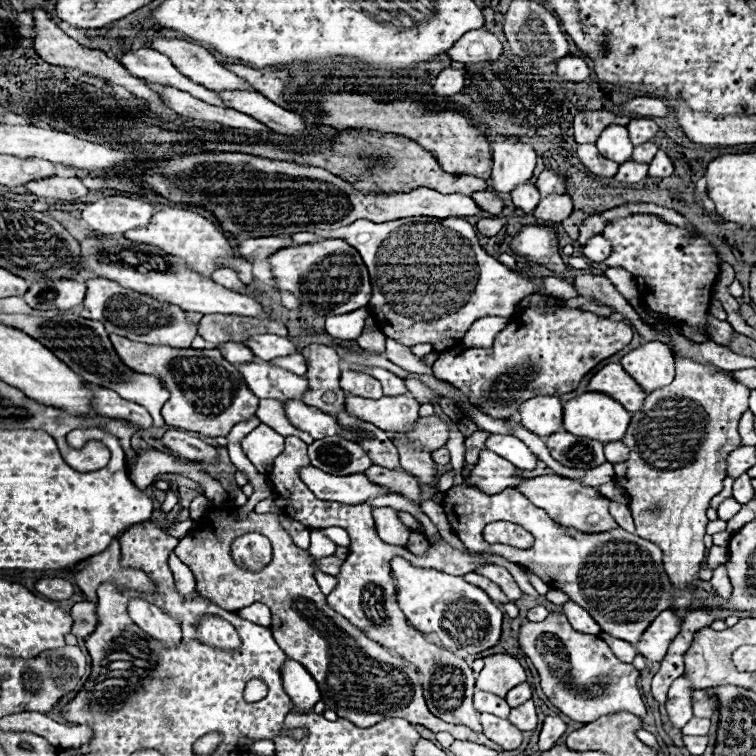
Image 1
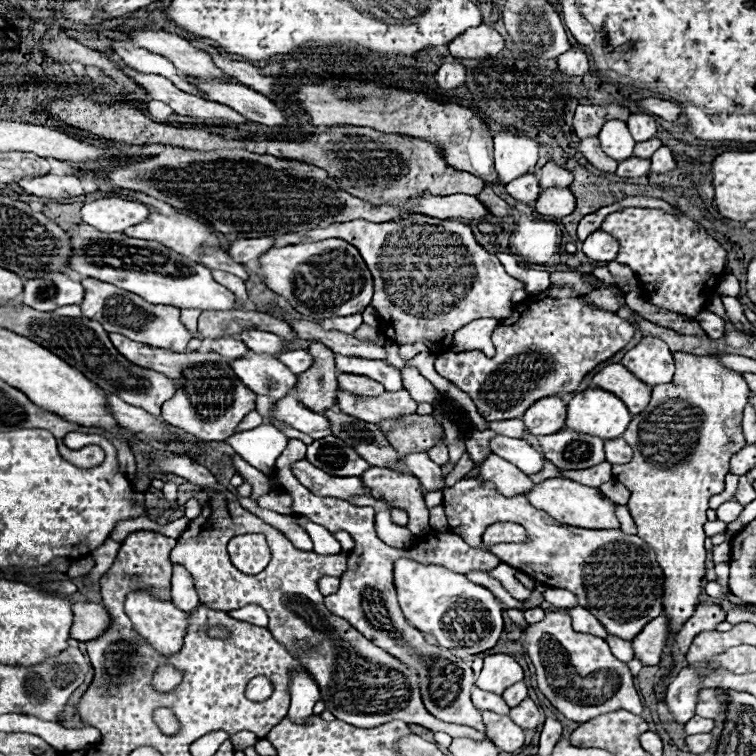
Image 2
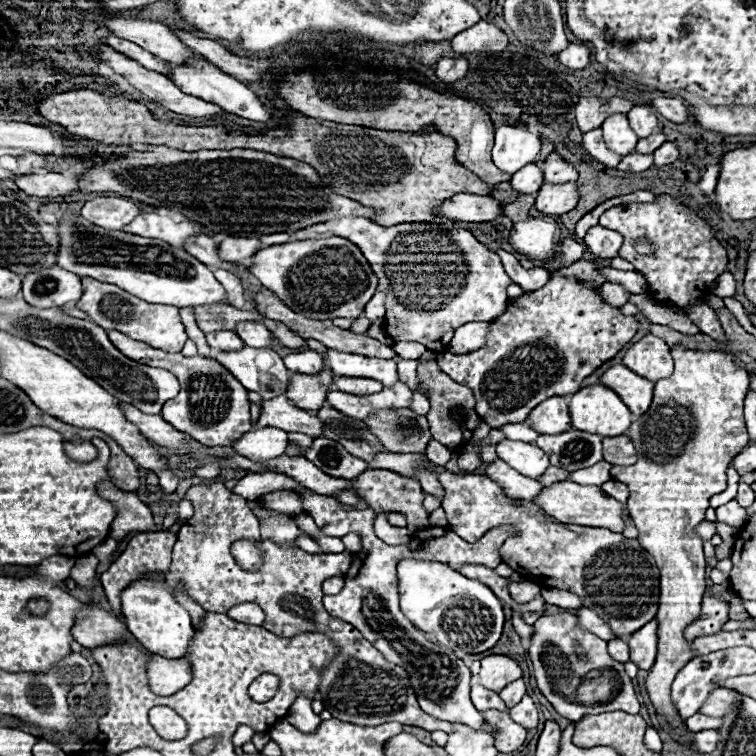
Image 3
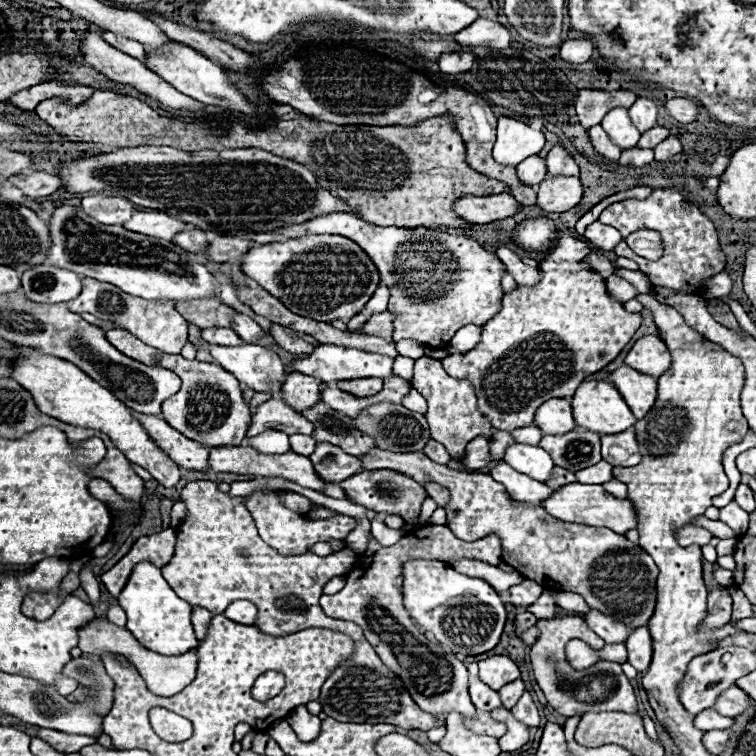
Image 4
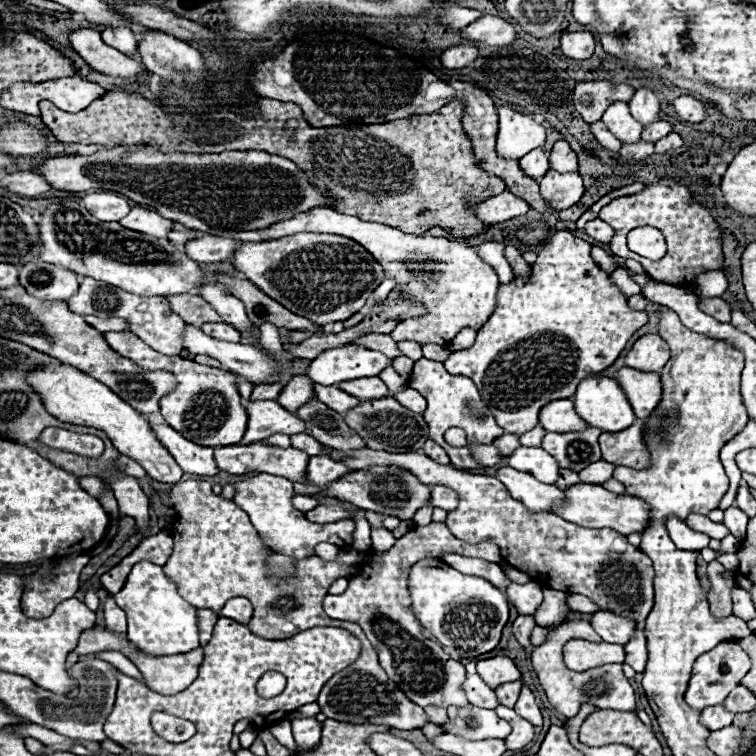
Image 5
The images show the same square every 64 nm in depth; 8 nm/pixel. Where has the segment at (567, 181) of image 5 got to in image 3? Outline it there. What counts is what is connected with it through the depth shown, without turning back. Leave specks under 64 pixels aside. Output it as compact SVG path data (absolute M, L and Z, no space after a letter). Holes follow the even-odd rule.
M576 182L542 184L536 194L536 208L548 216L562 216L578 204Z

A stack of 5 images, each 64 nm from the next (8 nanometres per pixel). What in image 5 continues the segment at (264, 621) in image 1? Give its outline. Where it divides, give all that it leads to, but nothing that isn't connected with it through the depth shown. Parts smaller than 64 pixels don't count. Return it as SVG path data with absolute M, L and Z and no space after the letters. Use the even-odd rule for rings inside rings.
M230 598L220 610L220 616L238 620L240 624L248 624L252 618L252 604L246 598Z

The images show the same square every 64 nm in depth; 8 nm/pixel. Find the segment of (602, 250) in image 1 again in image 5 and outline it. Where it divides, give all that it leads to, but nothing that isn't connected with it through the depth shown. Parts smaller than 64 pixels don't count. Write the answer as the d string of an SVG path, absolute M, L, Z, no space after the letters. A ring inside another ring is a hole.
M600 218L590 220L590 222L584 226L584 230L586 230L588 236L592 236L594 240L598 240L598 242L602 242L602 244L608 244L610 238L612 238L612 234L614 234L612 228L610 228L606 222L602 222Z

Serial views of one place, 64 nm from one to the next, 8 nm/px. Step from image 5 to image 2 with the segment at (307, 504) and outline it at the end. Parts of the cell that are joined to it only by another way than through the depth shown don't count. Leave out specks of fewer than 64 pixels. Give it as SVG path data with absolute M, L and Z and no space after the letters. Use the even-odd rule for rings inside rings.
M272 490L270 494L262 496L262 500L258 500L258 506L286 516L292 514L292 498L288 492L282 492L282 490Z

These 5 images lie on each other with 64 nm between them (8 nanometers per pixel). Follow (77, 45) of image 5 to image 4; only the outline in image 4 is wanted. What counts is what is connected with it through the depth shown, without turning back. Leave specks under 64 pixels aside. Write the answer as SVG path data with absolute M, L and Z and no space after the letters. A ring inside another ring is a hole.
M86 32L86 34L80 36L80 50L82 50L82 54L84 54L86 64L92 66L94 70L102 72L102 74L108 76L110 80L116 80L116 82L122 82L122 84L130 84L130 86L138 88L140 92L152 96L154 100L158 100L158 102L162 102L162 104L166 104L166 106L170 106L170 108L190 110L190 112L196 112L196 110L202 108L202 104L200 104L198 100L194 100L194 98L190 98L190 96L182 96L174 86L166 84L158 74L150 72L140 60L136 60L136 58L132 58L132 56L126 56L124 52L118 52L116 48L112 48L110 44L106 44L106 42L102 40L102 36L96 34L96 32Z

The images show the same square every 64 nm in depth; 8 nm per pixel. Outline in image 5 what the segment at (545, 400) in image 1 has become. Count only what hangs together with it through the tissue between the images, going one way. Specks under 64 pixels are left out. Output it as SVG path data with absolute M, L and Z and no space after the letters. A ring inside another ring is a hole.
M554 400L540 412L540 424L546 432L578 432L588 424L576 414L572 400Z

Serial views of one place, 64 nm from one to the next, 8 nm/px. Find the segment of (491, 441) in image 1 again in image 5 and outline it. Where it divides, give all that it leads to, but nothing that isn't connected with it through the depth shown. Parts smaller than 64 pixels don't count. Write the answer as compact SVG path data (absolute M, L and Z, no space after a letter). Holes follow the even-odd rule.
M520 446L516 452L512 452L508 456L508 460L510 460L512 468L526 472L526 474L532 474L536 480L540 480L544 484L556 484L556 480L558 480L560 466L554 460L554 456L550 456L542 448Z

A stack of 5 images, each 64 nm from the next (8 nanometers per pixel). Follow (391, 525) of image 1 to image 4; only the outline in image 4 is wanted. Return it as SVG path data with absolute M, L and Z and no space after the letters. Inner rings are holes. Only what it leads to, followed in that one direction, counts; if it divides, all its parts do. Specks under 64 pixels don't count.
M378 518L372 520L372 536L382 544L382 546L390 546L390 544L396 544L406 532L400 532L400 530L392 530L388 528L386 524L382 524Z

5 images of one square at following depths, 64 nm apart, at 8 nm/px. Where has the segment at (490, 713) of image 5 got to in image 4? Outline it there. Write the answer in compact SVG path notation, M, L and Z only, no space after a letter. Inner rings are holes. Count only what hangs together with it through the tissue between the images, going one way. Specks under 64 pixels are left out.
M476 710L474 718L462 718L462 722L466 724L466 728L470 728L474 734L480 736L492 736L492 738L502 738L506 734L506 724L498 722L490 716L490 712L482 712Z

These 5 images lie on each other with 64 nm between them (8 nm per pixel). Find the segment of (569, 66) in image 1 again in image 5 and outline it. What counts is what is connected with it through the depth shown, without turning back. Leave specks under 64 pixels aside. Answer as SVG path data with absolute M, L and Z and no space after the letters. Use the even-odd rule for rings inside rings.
M580 28L576 32L564 32L560 36L560 42L562 42L562 52L564 56L568 58L574 58L574 60L586 60L594 54L594 46L596 46L596 40L594 40L594 34L586 28Z

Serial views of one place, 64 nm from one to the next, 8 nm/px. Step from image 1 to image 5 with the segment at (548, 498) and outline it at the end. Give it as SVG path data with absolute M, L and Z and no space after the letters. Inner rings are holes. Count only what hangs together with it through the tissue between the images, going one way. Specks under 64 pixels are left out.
M576 484L566 490L566 506L556 510L558 516L564 520L584 526L584 528L614 528L616 532L622 532L624 536L628 534L642 534L646 526L650 526L650 506L642 502L636 496L624 496L624 494L614 494L602 488L600 484Z

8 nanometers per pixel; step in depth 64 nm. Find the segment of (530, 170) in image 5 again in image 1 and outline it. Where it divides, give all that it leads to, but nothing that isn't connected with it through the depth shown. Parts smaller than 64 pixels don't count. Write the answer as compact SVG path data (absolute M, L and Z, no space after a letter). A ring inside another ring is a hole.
M524 182L524 184L518 184L512 192L510 192L510 196L512 196L512 200L514 200L514 204L516 204L516 208L520 208L520 210L524 210L526 214L532 214L532 210L534 210L534 206L538 204L538 200L540 200L540 194L538 194L538 188L534 186L534 182Z

